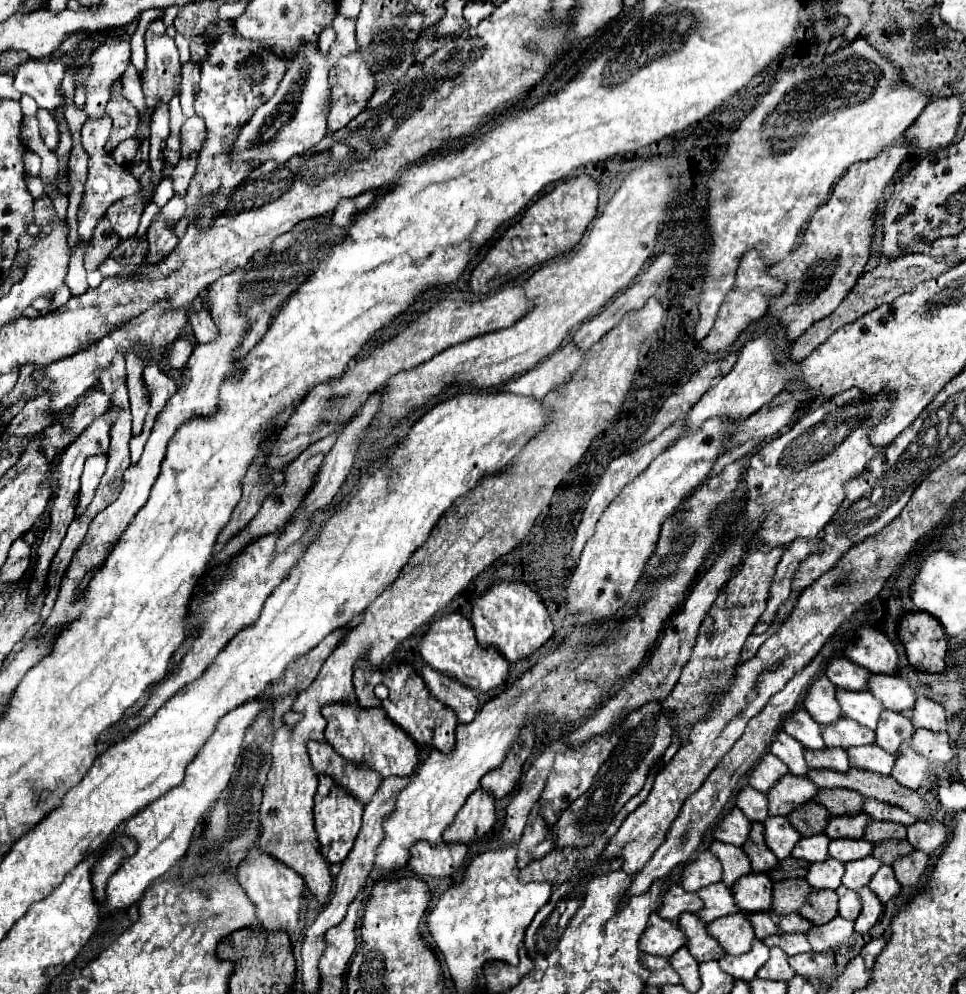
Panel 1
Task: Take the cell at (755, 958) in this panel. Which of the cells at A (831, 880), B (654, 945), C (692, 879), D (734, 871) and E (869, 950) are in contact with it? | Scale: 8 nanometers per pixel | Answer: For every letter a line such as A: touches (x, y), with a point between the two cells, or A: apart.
A: apart
B: apart
C: apart
D: apart
E: apart

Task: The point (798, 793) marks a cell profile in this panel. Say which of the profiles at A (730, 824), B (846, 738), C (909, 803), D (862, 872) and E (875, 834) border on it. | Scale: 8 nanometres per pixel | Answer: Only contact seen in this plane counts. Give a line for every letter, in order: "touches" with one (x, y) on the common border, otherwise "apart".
A: apart
B: apart
C: touches (813, 781)
D: apart
E: apart

